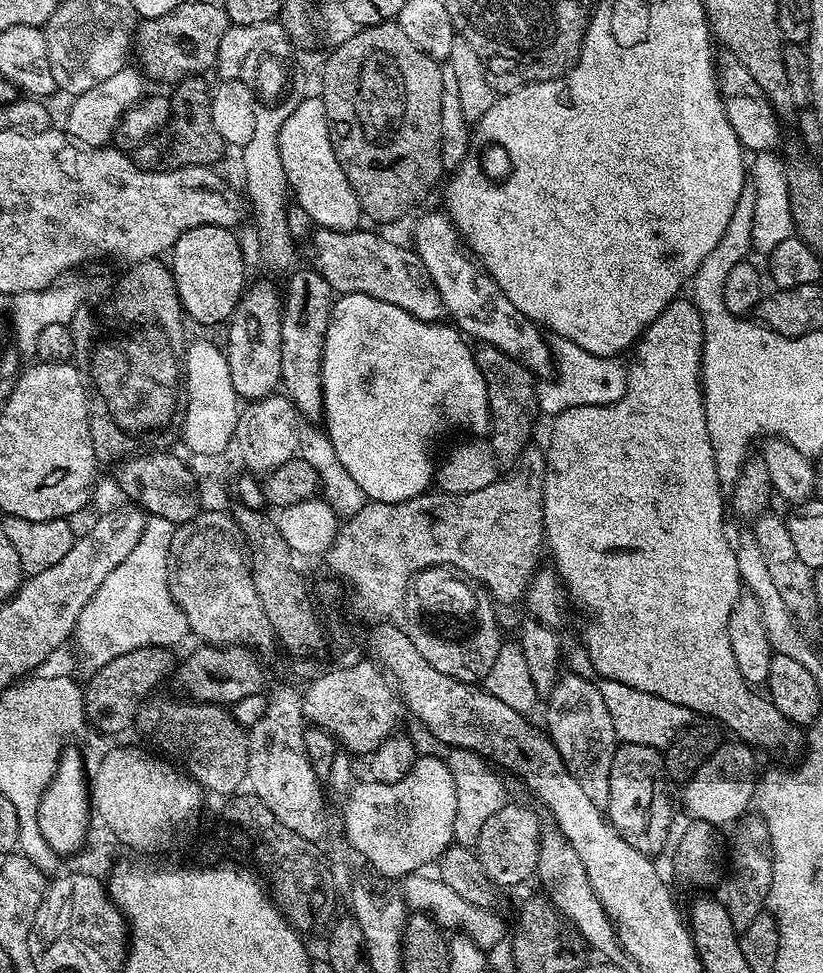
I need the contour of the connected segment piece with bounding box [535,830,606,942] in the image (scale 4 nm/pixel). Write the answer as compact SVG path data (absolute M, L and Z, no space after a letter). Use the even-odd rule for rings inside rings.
M553 830L553 832L545 831L540 838L540 853L538 854L538 860L536 862L535 875L540 876L540 880L544 883L546 894L548 898L556 905L557 909L575 927L578 929L581 936L585 941L593 942L600 936L600 931L603 930L604 924L606 928L606 917L604 914L604 907L600 904L600 899L596 897L594 890L590 884L590 878L586 876L586 866L582 866L582 858L578 858L578 854L574 850L574 846L564 837L563 833L559 830Z

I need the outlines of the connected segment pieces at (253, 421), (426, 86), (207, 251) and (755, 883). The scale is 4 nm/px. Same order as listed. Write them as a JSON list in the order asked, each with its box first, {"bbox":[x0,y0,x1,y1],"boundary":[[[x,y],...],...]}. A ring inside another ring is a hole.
[{"bbox":[234,394,302,474],"boundary":[[[273,394],[245,403],[234,439],[235,447],[240,447],[240,456],[244,459],[243,467],[256,474],[267,474],[293,459],[299,450],[301,425],[302,417],[287,395]]]},{"bbox":[318,21,445,216],"boundary":[[[384,21],[362,31],[356,32],[346,42],[335,45],[329,52],[322,66],[320,89],[318,95],[326,107],[327,124],[330,126],[330,142],[334,156],[342,172],[350,182],[351,189],[360,203],[361,213],[368,216],[388,216],[396,204],[396,212],[404,216],[415,204],[420,204],[432,192],[432,187],[440,180],[445,171],[441,158],[442,146],[442,64],[430,58],[410,38],[403,33],[395,21]],[[380,56],[382,66],[396,70],[402,88],[402,110],[396,124],[382,138],[370,138],[360,114],[360,90],[362,90],[362,74],[370,58]]]},{"bbox":[170,224,246,325],"boundary":[[[217,224],[194,226],[194,230],[186,230],[170,249],[172,277],[180,295],[180,307],[189,321],[223,325],[236,311],[240,297],[246,291],[244,252],[236,235],[233,229]]]},{"bbox":[718,815,772,933],"boundary":[[[759,815],[741,816],[735,822],[734,829],[736,833],[728,844],[728,881],[724,889],[718,892],[718,898],[726,906],[730,922],[734,922],[734,930],[742,933],[760,912],[765,911],[772,881],[772,854],[768,847],[766,822]]]}]

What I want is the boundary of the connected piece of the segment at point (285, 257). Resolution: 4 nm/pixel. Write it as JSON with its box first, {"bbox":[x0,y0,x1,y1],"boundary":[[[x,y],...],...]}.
{"bbox":[241,57,306,273],"boundary":[[[268,57],[259,64],[252,82],[256,106],[254,110],[254,135],[241,149],[245,195],[249,201],[252,220],[258,228],[260,258],[272,272],[287,273],[290,269],[301,267],[298,256],[299,248],[292,239],[288,228],[287,210],[290,205],[290,189],[286,172],[282,165],[282,156],[278,151],[278,134],[282,123],[294,112],[298,102],[306,95],[304,74],[293,70],[281,57]]]}

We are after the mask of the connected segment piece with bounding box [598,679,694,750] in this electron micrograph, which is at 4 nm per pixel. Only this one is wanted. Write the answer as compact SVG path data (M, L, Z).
M601 679L598 687L602 694L602 702L606 702L606 710L610 710L617 741L664 750L679 733L693 723L694 714L689 708L683 708L674 702L666 702L666 698L634 690L634 686L626 686L613 680Z

